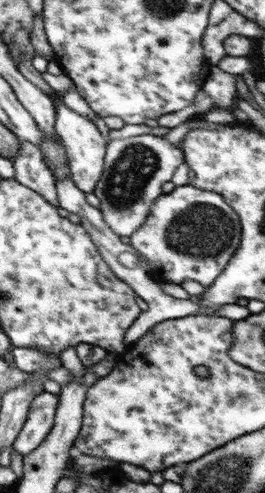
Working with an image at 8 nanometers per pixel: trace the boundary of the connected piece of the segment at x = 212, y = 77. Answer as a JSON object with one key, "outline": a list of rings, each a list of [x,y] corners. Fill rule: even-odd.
{"outline":[[[213,70],[204,81],[203,90],[212,98],[212,108],[229,109],[236,104],[239,97],[236,90],[236,77],[234,74],[225,74]]]}

